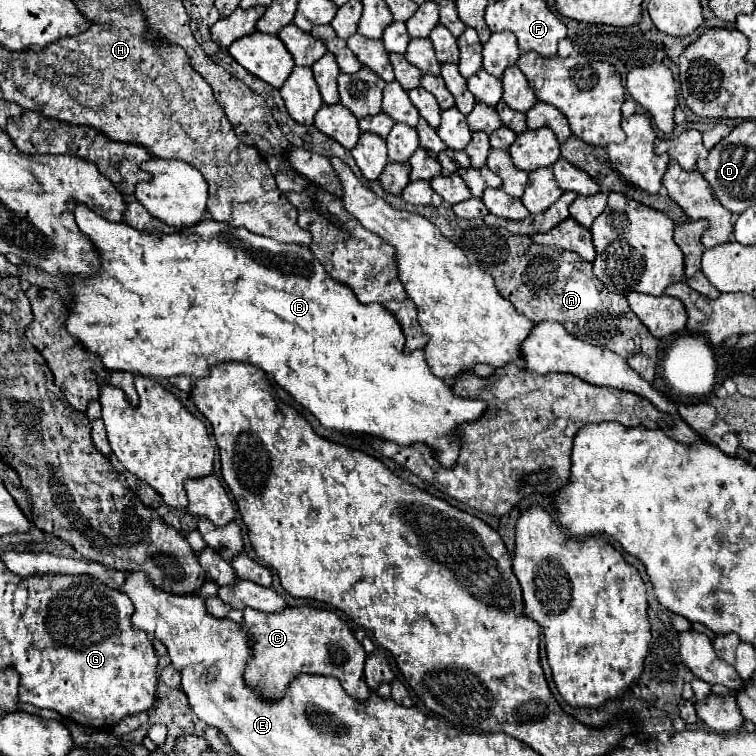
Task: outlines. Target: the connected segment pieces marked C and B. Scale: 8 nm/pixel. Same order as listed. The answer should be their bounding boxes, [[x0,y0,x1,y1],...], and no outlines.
[[243,606,369,700],[67,204,485,466]]

